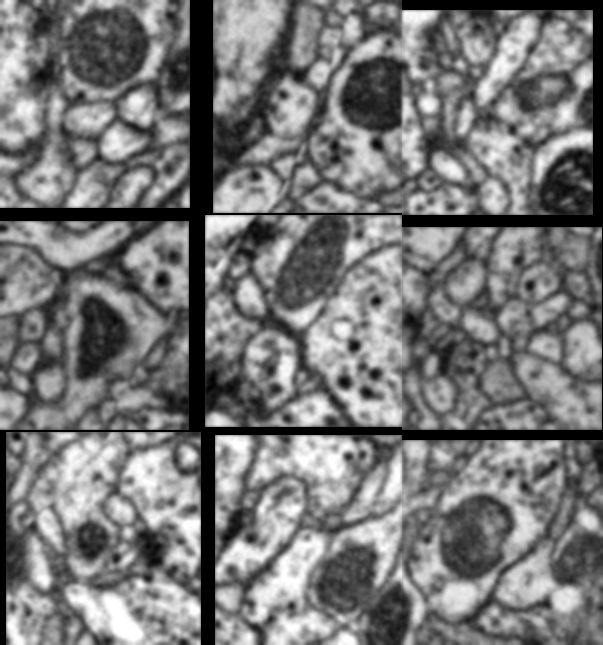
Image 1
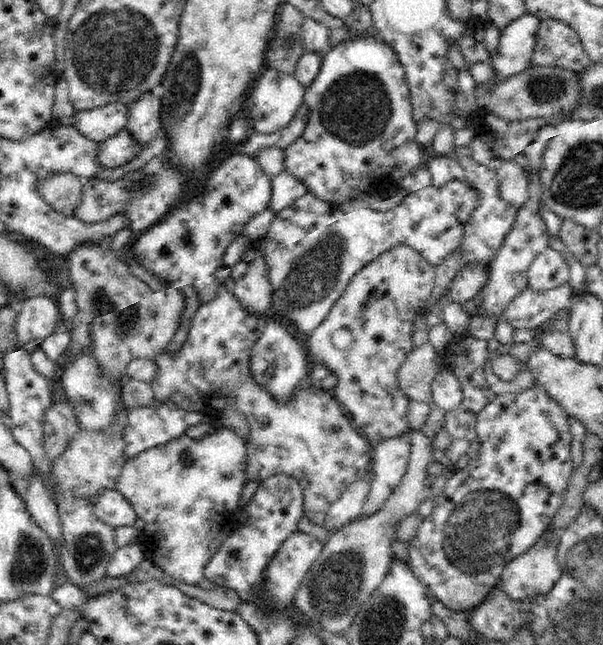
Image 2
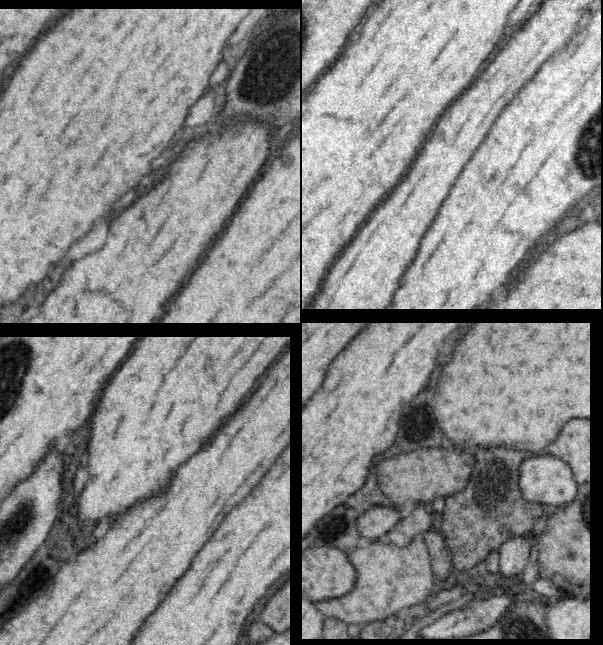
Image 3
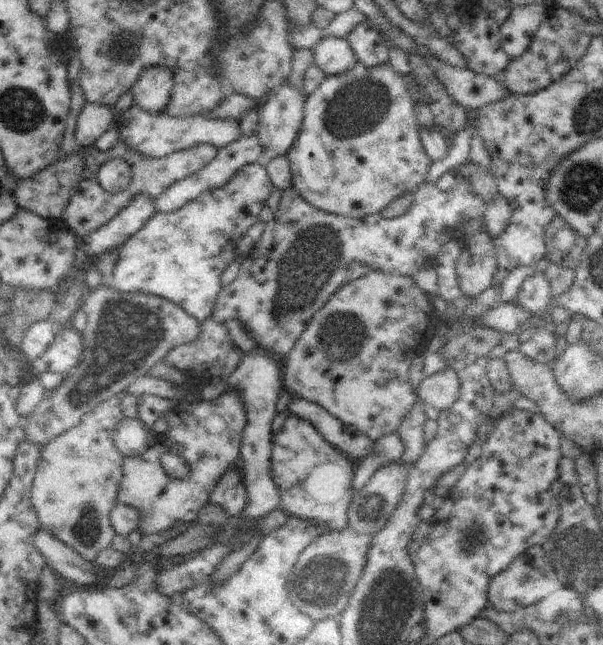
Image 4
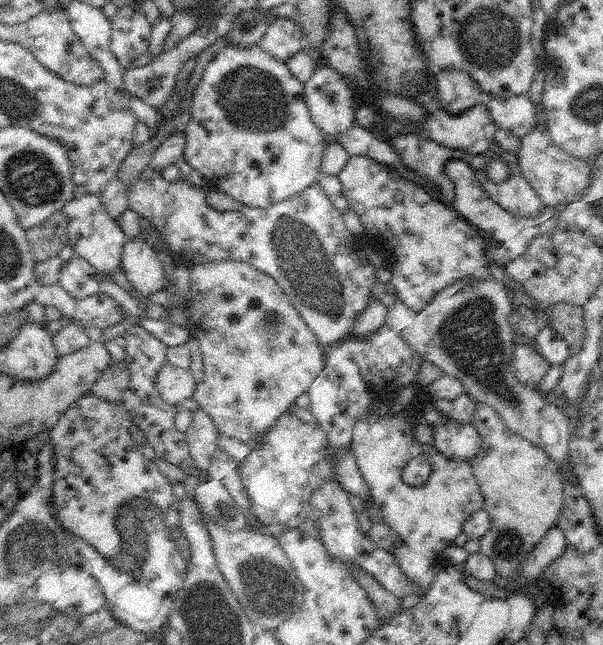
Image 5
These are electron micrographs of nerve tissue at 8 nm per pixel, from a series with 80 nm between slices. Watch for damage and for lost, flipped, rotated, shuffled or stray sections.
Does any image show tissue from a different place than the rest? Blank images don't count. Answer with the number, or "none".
3

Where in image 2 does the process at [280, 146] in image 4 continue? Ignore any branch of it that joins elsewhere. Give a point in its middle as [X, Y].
[272, 107]

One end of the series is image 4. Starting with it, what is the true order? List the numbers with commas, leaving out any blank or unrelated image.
4, 5, 1, 2

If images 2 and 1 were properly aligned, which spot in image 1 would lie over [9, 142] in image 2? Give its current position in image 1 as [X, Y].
[2, 139]

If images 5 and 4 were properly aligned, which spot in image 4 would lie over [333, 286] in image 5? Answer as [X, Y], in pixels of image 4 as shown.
[279, 292]

